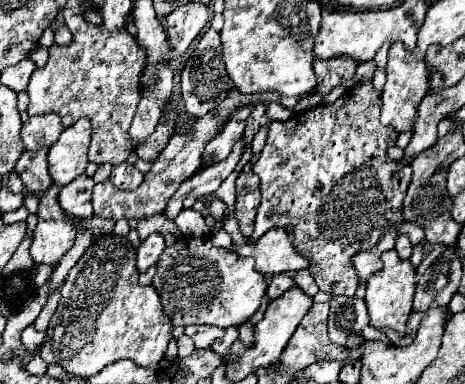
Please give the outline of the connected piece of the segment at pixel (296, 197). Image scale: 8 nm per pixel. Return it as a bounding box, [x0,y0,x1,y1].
[248,78,424,296]

